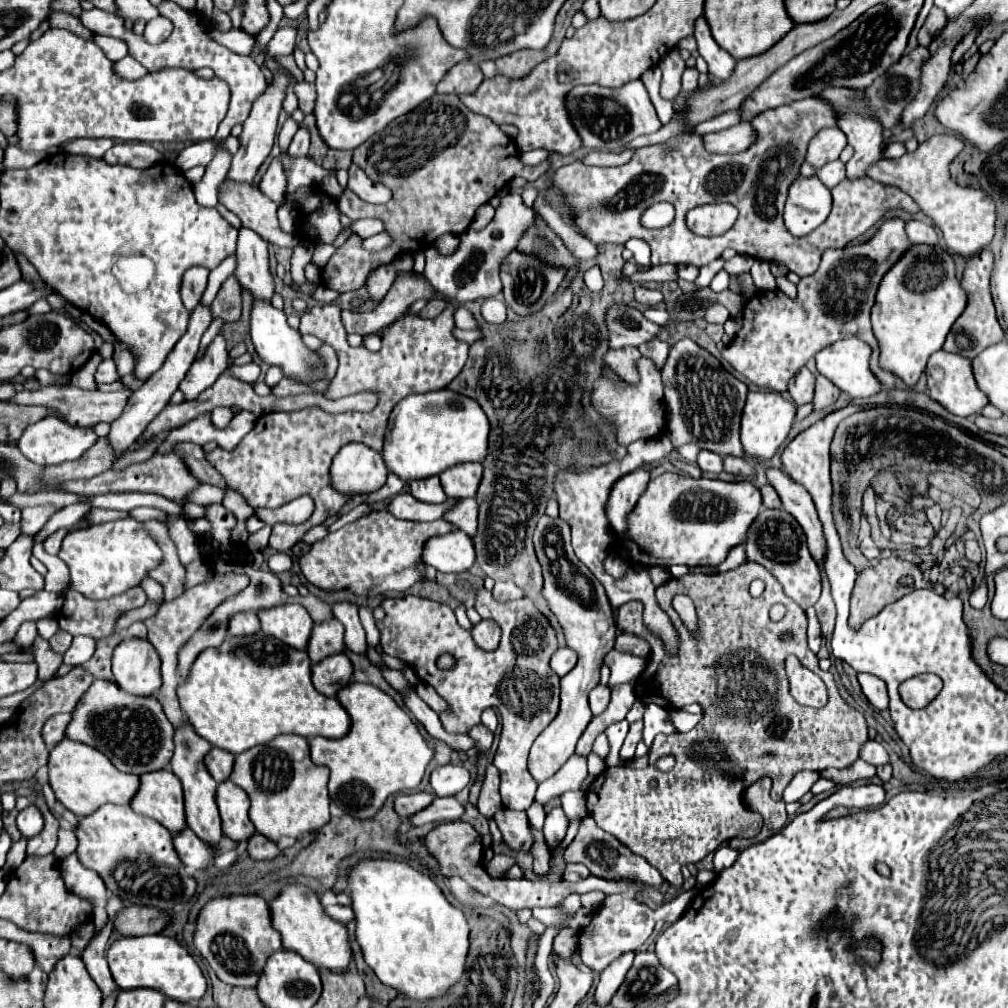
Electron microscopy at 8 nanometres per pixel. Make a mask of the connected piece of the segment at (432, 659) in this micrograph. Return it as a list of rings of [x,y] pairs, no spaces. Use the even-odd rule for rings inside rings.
[[[477,589],[475,591],[475,611],[483,619],[497,621],[503,629],[499,647],[491,653],[485,653],[483,649],[477,649],[471,633],[459,627],[455,613],[441,603],[421,599],[415,595],[403,595],[403,597],[385,599],[383,609],[385,609],[385,619],[377,623],[377,629],[381,631],[381,649],[387,655],[393,655],[401,659],[403,663],[407,663],[421,681],[429,683],[451,705],[451,712],[441,715],[446,731],[467,734],[469,729],[480,723],[481,714],[486,708],[499,709],[503,731],[501,731],[499,749],[495,753],[495,767],[501,773],[501,787],[499,787],[501,801],[503,801],[503,807],[507,809],[526,811],[534,802],[538,788],[538,783],[527,771],[527,755],[537,735],[555,719],[559,711],[559,677],[549,667],[549,659],[557,651],[559,645],[557,645],[555,631],[549,625],[547,617],[537,611],[535,603],[529,597],[521,597],[515,601],[497,601],[491,595],[491,591]],[[443,653],[449,653],[455,659],[455,665],[449,671],[437,669],[437,659]]]

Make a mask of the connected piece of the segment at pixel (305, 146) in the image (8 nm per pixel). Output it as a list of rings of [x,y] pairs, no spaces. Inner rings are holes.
[[[299,129],[293,137],[293,143],[289,147],[289,155],[291,157],[305,157],[309,151],[309,133],[307,129]]]

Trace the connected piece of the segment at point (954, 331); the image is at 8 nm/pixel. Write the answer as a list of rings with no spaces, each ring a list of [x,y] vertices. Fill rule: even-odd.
[[[983,249],[981,253],[973,255],[965,265],[965,271],[963,271],[963,277],[961,277],[961,287],[967,293],[967,307],[961,313],[959,321],[955,321],[955,325],[951,327],[951,333],[947,335],[947,341],[943,345],[943,349],[949,351],[949,353],[957,353],[957,355],[963,355],[967,359],[973,359],[983,349],[987,349],[989,345],[995,345],[995,343],[1003,341],[1005,333],[1003,333],[1003,329],[997,321],[993,299],[991,299],[991,289],[989,289],[993,259],[995,259],[993,253],[989,249]]]

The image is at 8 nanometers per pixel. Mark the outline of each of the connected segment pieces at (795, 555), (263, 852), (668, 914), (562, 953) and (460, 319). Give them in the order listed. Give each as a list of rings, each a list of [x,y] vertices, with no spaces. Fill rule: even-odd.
[[[765,509],[755,519],[755,525],[749,529],[749,537],[745,543],[747,559],[767,567],[777,581],[783,585],[785,595],[791,597],[799,607],[807,609],[817,603],[821,595],[821,575],[815,559],[807,549],[807,539],[801,525],[783,509]]]
[[[253,833],[247,839],[247,853],[253,859],[263,861],[263,859],[273,859],[275,855],[279,855],[279,849],[273,845],[273,841],[269,841],[267,837],[263,837],[261,833]]]
[[[695,889],[683,891],[679,897],[675,897],[669,903],[663,903],[655,910],[647,907],[645,903],[639,903],[637,899],[623,899],[621,895],[605,897],[603,905],[597,909],[591,923],[581,931],[581,961],[593,971],[593,975],[599,975],[619,955],[639,949],[647,941],[647,937],[653,933],[653,927],[657,921],[675,923],[691,903],[693,895],[695,895]]]
[[[563,929],[561,933],[555,937],[553,941],[553,947],[555,947],[555,953],[563,959],[571,959],[573,953],[577,951],[579,947],[579,933],[572,929]]]
[[[457,307],[457,309],[455,309],[453,319],[455,319],[455,325],[457,325],[459,329],[477,329],[477,321],[475,321],[473,315],[471,315],[467,309],[463,309],[463,307]]]

